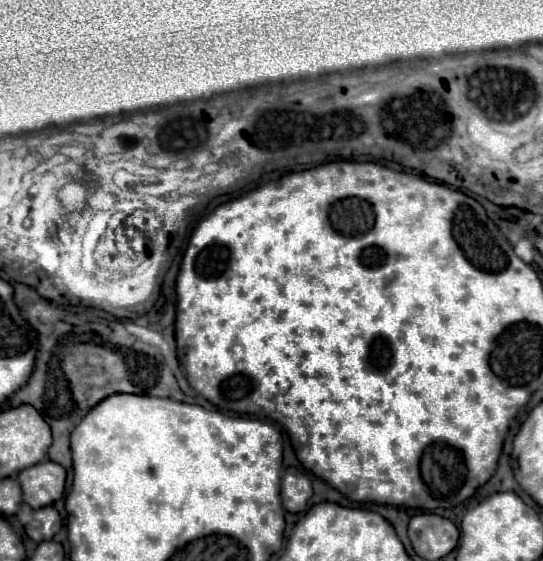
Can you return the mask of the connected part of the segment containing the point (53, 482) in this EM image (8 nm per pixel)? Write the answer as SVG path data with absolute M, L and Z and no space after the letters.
M44 460L32 468L24 468L18 474L18 482L22 486L24 502L32 508L42 508L64 496L66 470L52 460Z

